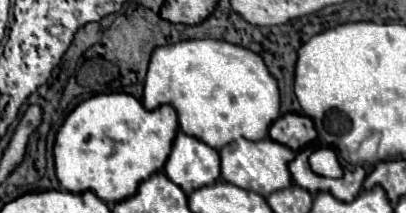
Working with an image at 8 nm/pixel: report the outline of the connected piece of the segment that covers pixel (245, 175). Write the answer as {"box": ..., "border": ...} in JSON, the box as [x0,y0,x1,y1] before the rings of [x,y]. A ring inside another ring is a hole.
{"box":[220,139,294,197],"border":[[[236,139],[228,145],[224,145],[220,151],[220,169],[222,169],[222,179],[242,187],[246,191],[254,191],[262,197],[268,197],[270,193],[284,189],[292,183],[288,163],[294,159],[294,151],[288,147],[282,147],[280,143],[274,143],[272,139],[262,139],[262,141],[248,141],[248,139]]]}

